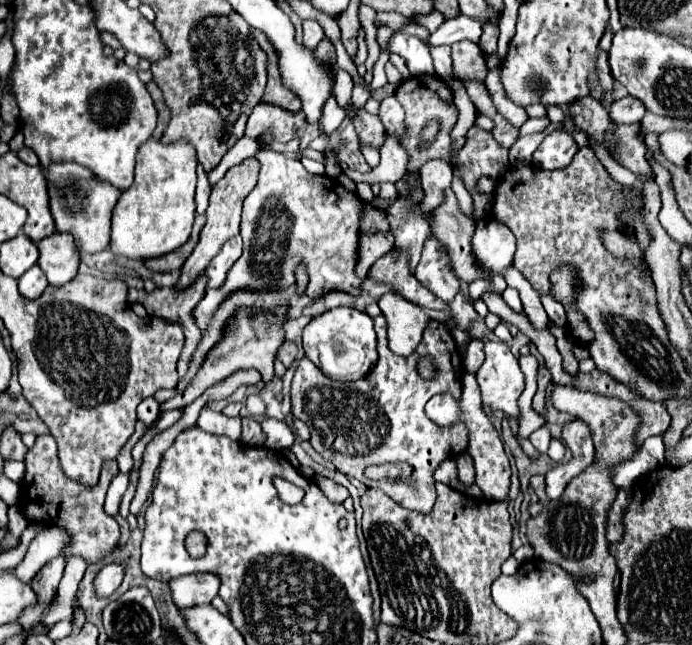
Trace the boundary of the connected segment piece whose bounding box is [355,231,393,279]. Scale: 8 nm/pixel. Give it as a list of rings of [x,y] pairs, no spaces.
[[[369,233],[361,235],[359,243],[359,263],[357,263],[357,275],[365,279],[369,267],[381,257],[387,255],[387,251],[393,247],[393,233]]]

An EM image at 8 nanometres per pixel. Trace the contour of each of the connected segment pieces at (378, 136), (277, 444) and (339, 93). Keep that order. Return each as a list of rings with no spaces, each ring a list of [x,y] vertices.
[[[361,109],[355,117],[353,117],[353,125],[357,129],[357,135],[363,143],[369,143],[373,147],[381,147],[383,139],[385,139],[385,127],[379,121],[377,115],[369,115],[365,109]]]
[[[263,419],[261,427],[267,435],[267,443],[265,447],[269,449],[289,449],[295,443],[295,433],[289,429],[289,425],[285,421],[277,421],[277,419]]]
[[[337,69],[337,79],[335,79],[335,87],[333,87],[333,93],[335,93],[335,99],[337,99],[337,105],[341,109],[345,109],[351,101],[351,91],[353,91],[353,79],[349,73]]]

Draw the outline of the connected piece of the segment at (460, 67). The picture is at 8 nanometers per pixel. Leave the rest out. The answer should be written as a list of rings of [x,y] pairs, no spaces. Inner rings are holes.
[[[459,41],[453,45],[453,71],[457,79],[469,77],[483,81],[487,75],[485,57],[479,45],[469,41]]]

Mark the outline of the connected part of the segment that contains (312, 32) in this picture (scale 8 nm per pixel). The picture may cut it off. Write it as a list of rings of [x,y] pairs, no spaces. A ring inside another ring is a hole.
[[[307,19],[303,21],[303,45],[309,49],[315,49],[317,43],[323,39],[323,29],[317,21]]]

